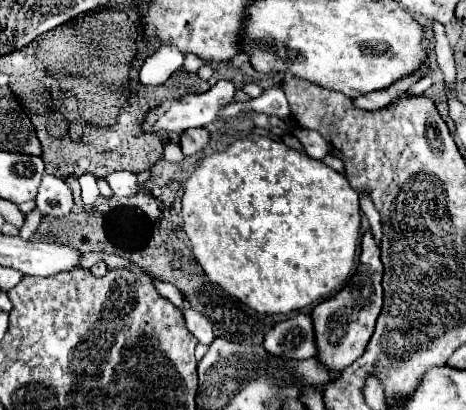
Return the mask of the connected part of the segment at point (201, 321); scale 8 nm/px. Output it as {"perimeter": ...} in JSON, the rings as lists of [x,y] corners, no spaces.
{"perimeter":[[[194,308],[184,310],[184,320],[186,320],[186,328],[196,336],[198,342],[202,344],[210,344],[214,340],[214,330],[212,324],[208,322],[208,318],[204,318],[200,312],[196,312]]]}

